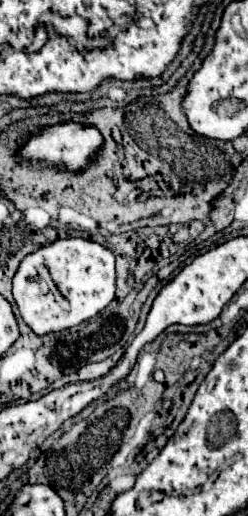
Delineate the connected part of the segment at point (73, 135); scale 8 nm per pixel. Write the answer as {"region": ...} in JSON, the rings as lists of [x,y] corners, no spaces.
{"region":[[[65,123],[65,125],[49,127],[45,131],[41,131],[39,135],[35,135],[27,145],[21,147],[19,155],[23,159],[39,159],[39,161],[53,163],[53,165],[69,169],[69,171],[79,171],[79,169],[87,167],[89,157],[101,145],[103,145],[103,137],[101,137],[101,133],[95,127],[81,127],[77,123]]]}

